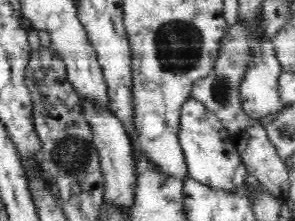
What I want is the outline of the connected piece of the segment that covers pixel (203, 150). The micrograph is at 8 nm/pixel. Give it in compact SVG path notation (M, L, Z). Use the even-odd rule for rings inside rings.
M191 97L179 111L179 141L187 159L189 178L206 183L213 189L237 189L248 179L247 168L220 119L202 102Z

